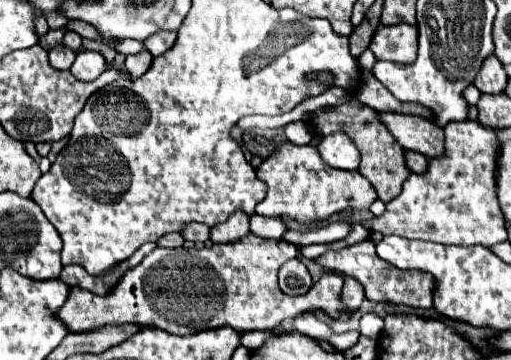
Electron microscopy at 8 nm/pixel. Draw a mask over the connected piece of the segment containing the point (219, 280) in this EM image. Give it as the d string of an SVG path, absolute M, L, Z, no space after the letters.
M252 232L228 244L202 248L154 248L144 262L124 274L118 286L106 296L98 296L82 288L70 288L70 298L58 316L66 326L70 326L70 332L132 322L156 326L178 336L218 326L230 326L238 332L272 330L282 320L310 310L322 310L326 316L338 320L342 310L346 310L340 300L344 280L338 274L322 276L304 296L282 294L278 286L278 268L295 258L297 253L297 246L293 243L266 240Z

